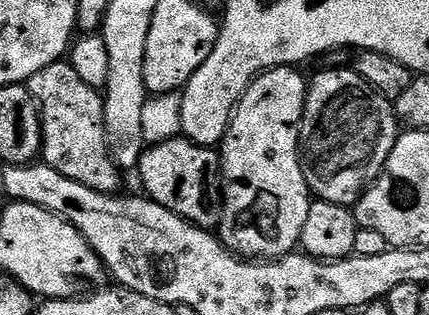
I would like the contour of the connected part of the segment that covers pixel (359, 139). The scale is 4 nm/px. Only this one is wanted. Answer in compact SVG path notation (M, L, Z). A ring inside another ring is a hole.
M353 69L323 71L310 76L303 119L299 122L299 164L308 189L316 200L351 205L367 190L375 176L383 170L391 147L397 138L397 124L392 112Z

